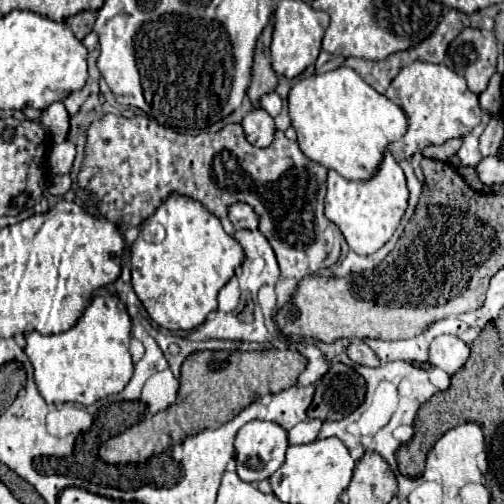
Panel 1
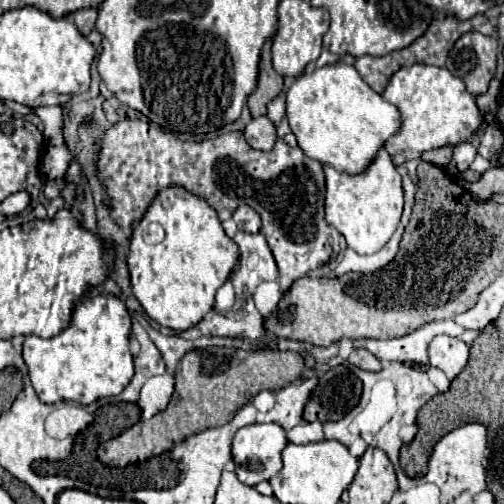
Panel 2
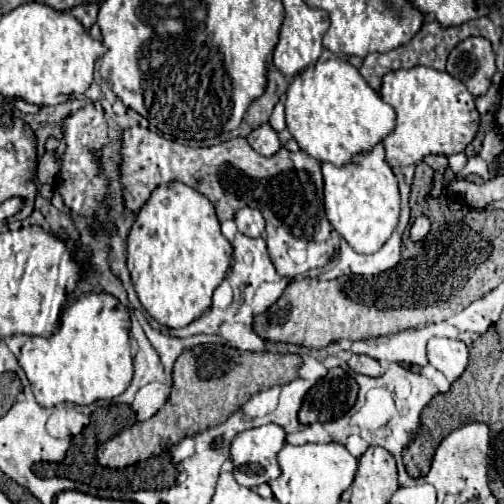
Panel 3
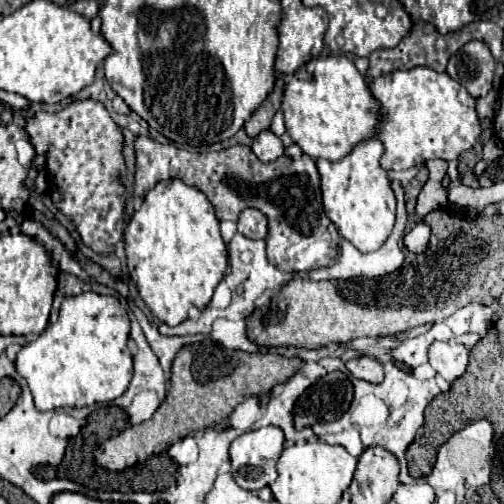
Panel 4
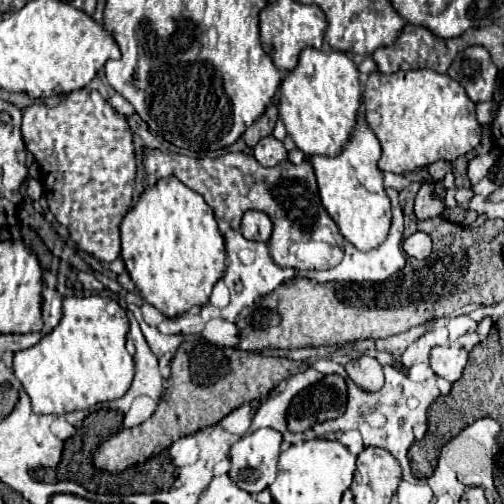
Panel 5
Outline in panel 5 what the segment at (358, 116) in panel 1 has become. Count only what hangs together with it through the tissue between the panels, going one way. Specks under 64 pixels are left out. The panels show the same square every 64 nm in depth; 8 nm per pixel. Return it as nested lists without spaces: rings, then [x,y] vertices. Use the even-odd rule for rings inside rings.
[[[306,48],[300,54],[298,66],[288,72],[280,84],[278,108],[288,136],[306,154],[306,158],[338,156],[344,144],[352,138],[356,118],[362,110],[360,72],[342,52],[324,54],[320,50]]]

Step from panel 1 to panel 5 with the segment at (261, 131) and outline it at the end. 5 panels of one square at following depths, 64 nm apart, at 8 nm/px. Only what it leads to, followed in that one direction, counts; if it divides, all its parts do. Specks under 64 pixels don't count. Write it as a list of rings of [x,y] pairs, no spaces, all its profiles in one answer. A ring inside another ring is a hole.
[[[266,136],[264,140],[260,140],[254,146],[254,158],[262,164],[262,166],[276,166],[278,162],[286,160],[286,148],[282,146],[280,140],[276,140],[274,136]]]

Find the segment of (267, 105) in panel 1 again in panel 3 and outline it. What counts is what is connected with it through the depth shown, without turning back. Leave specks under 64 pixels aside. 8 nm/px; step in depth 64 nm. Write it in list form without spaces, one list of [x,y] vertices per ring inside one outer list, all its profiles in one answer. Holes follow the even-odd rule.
[[[282,100],[274,106],[274,112],[272,112],[272,116],[270,116],[270,126],[272,126],[276,132],[280,132],[280,130],[286,128],[286,122],[284,122],[284,102],[282,102]]]

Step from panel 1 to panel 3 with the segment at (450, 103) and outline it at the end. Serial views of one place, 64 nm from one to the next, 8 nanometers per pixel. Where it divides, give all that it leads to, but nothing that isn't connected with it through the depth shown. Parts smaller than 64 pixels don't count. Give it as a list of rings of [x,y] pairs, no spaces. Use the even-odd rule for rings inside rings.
[[[414,66],[414,68],[408,68],[408,70],[390,72],[390,74],[384,76],[380,96],[382,96],[384,102],[394,106],[396,116],[398,116],[396,118],[396,130],[382,140],[382,144],[386,148],[386,162],[392,168],[402,168],[402,166],[416,164],[428,154],[450,156],[450,154],[462,152],[478,132],[480,114],[474,106],[474,96],[466,90],[466,86],[460,80],[452,78],[446,70],[440,72],[440,70],[434,70],[434,68],[428,68],[428,66]]]

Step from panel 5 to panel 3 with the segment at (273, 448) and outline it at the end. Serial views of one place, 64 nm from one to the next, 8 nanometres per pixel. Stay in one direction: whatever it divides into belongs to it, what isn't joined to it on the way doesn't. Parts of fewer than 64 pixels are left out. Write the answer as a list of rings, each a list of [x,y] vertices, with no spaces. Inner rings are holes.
[[[266,424],[266,426],[258,426],[258,428],[250,428],[240,432],[230,446],[230,456],[234,462],[234,478],[240,486],[246,488],[256,488],[258,484],[270,482],[274,478],[280,476],[280,466],[278,466],[278,452],[282,450],[282,446],[286,444],[286,432],[278,426],[278,424]]]

